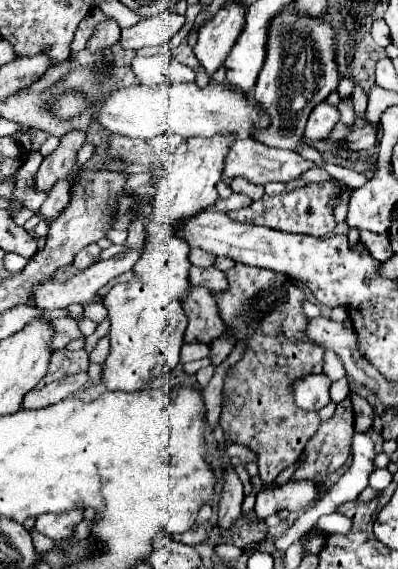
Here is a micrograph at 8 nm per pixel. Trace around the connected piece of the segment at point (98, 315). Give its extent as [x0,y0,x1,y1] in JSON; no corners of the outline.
[84,301,108,324]

